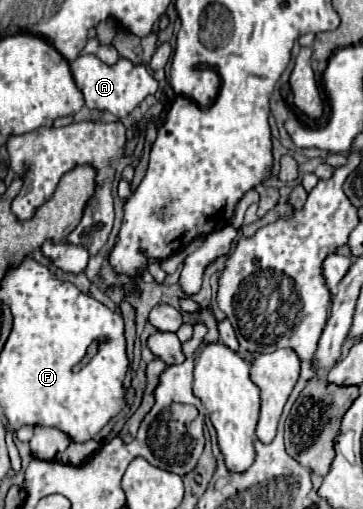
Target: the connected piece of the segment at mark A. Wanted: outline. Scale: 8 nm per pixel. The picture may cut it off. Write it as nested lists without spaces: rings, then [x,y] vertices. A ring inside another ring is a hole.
[[[79,55],[71,63],[71,73],[73,73],[73,79],[75,79],[77,87],[81,89],[85,105],[89,109],[111,111],[119,119],[127,117],[147,95],[153,95],[159,87],[143,63],[133,65],[129,59],[119,59],[115,65],[109,67],[95,55]]]

